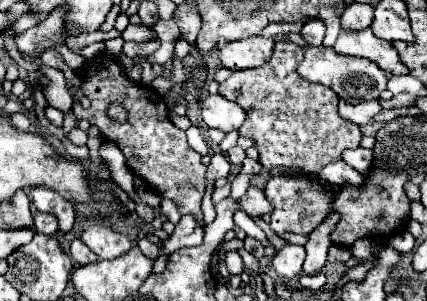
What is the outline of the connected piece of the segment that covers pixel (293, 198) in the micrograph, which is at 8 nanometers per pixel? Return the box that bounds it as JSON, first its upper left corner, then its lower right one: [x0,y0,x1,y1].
[265,174,333,234]

